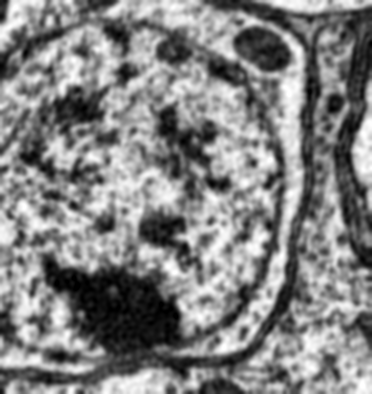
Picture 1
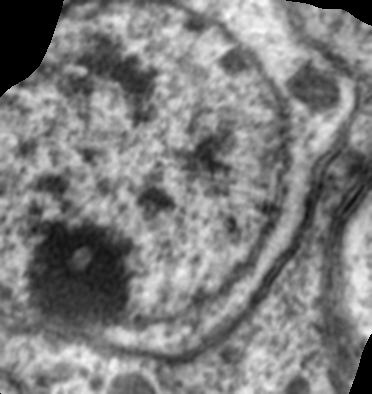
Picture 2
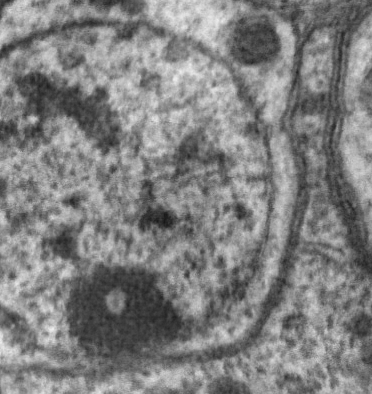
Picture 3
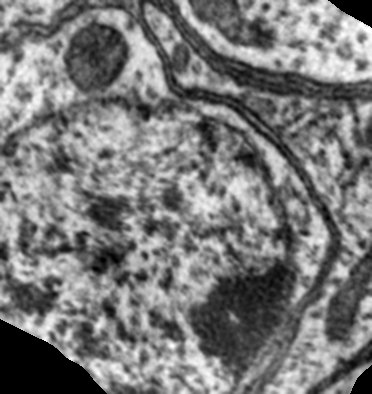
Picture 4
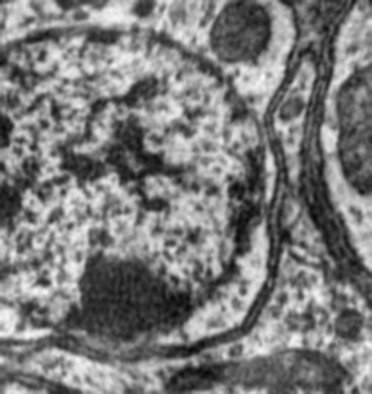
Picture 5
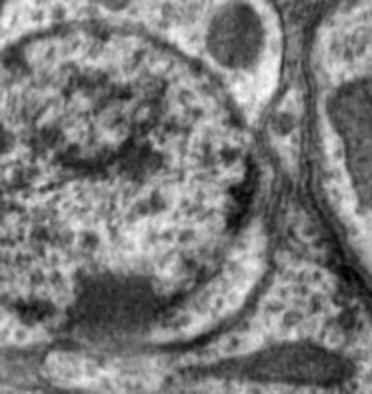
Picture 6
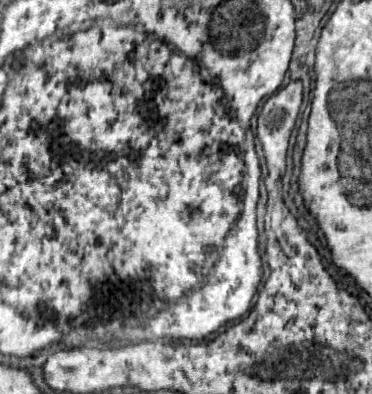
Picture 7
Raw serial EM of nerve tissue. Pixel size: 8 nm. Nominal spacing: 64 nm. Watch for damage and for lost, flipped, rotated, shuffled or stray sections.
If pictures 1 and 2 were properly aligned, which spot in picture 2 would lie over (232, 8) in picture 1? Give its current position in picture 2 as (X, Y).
(309, 53)

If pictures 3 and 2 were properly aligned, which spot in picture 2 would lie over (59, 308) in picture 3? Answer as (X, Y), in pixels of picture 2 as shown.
(27, 245)

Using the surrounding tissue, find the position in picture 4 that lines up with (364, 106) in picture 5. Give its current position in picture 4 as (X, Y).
(213, 3)

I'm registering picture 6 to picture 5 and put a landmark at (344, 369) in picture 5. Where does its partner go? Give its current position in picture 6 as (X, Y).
(344, 365)

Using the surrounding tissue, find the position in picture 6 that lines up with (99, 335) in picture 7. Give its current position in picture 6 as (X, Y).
(97, 334)

